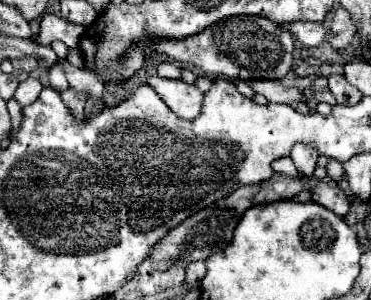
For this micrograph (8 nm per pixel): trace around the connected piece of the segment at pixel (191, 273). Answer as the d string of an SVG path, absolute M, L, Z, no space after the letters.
M200 260L189 264L186 268L186 281L189 284L197 284L206 274L205 261Z

